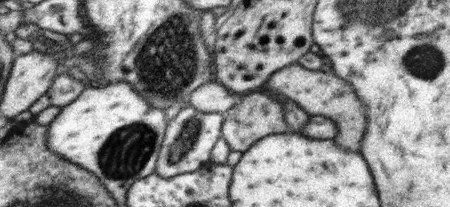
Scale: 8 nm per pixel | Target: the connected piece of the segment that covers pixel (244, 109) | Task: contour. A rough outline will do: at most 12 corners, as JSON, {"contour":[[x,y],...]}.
{"contour":[[257,91],[224,113],[223,139],[244,152],[286,128],[281,104]]}

